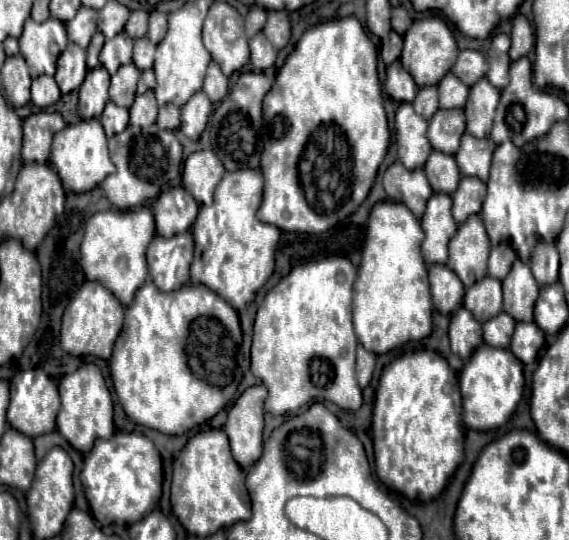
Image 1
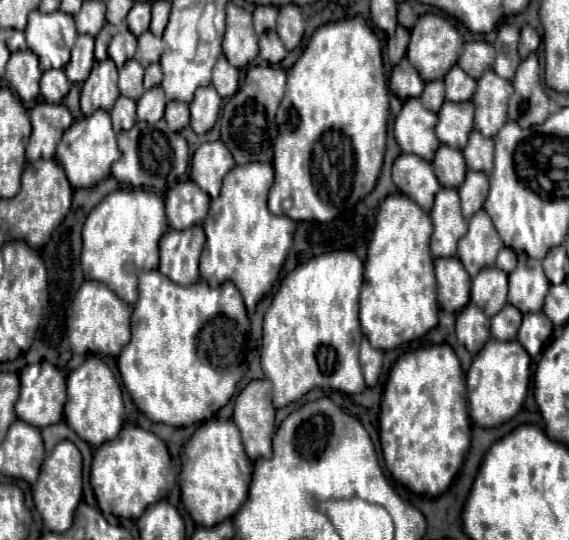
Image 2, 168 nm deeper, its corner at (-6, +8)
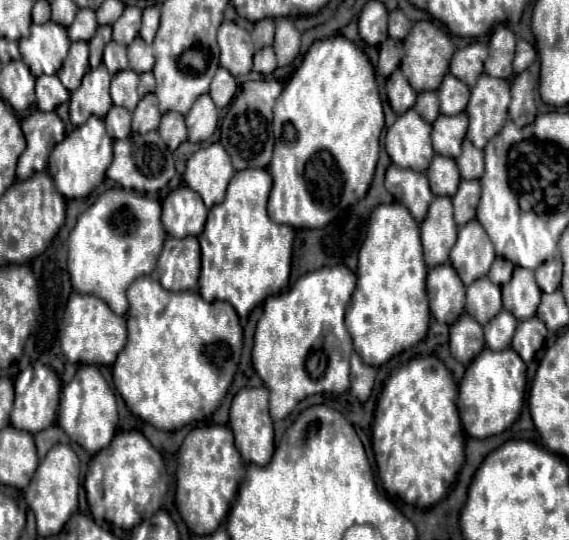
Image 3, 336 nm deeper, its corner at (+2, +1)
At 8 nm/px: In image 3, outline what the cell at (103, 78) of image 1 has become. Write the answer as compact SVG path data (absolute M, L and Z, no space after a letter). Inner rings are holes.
M100 65L84 75L76 93L70 93L70 121L74 125L82 125L90 115L104 117L110 107L110 73Z

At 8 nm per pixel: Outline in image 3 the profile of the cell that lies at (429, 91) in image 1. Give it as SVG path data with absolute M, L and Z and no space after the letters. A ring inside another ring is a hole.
M432 91L432 93L420 93L418 95L418 101L414 105L414 109L428 121L432 123L438 115L440 115L440 109L438 109L438 95Z

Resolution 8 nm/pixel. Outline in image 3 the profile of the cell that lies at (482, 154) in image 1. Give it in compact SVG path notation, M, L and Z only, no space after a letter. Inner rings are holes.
M464 139L462 155L456 159L462 179L480 179L484 173L484 151L476 149L468 139Z

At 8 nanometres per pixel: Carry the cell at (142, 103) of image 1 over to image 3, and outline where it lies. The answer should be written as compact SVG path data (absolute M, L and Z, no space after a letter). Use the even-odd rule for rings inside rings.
M148 93L146 97L140 99L136 111L132 113L132 129L138 133L148 133L148 131L156 131L160 125L160 109L158 109L158 101L154 93Z

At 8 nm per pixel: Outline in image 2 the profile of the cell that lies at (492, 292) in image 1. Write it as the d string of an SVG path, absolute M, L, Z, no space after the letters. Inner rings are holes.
M488 268L482 270L472 280L472 294L470 300L484 310L484 314L494 316L502 310L508 296L508 274L504 274L500 268Z

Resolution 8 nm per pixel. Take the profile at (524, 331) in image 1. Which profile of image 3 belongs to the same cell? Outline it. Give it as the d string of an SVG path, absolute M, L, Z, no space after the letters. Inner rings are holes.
M532 317L528 321L520 321L518 329L514 333L514 339L512 339L512 349L526 363L530 363L536 357L536 353L544 347L546 335L548 335L546 325L538 317Z

